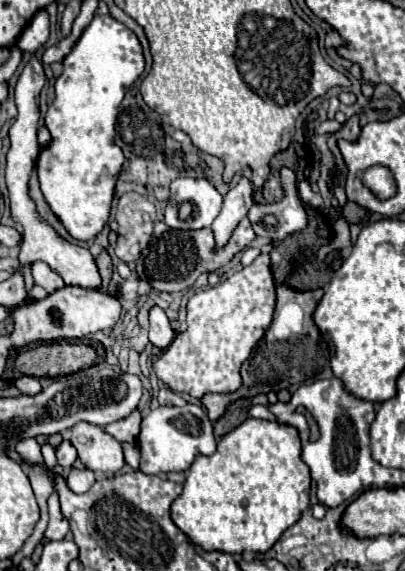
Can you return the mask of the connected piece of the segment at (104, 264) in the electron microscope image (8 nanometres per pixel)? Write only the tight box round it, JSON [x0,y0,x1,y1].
[96,251,114,294]

